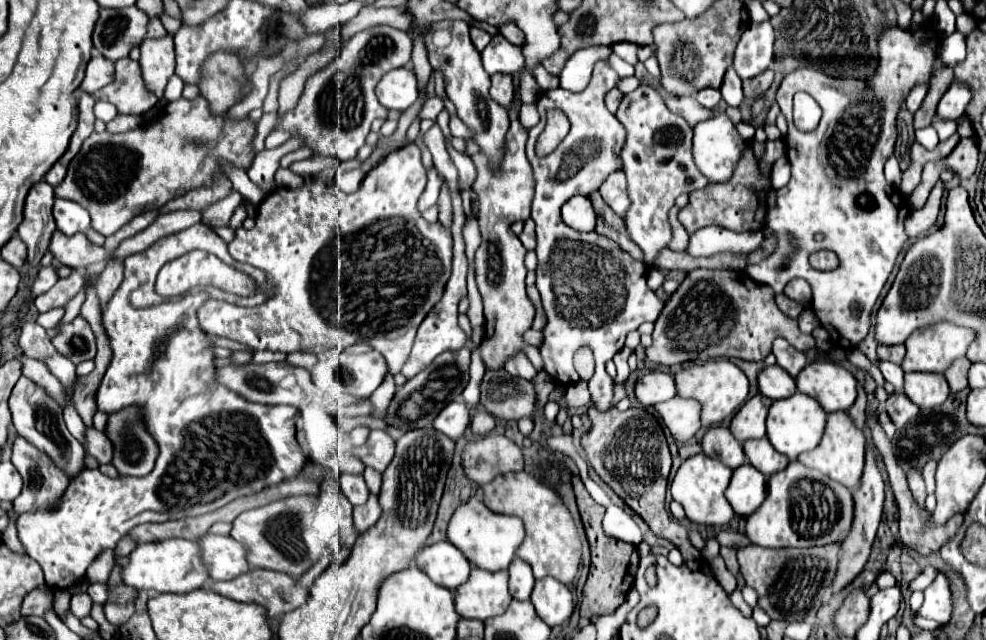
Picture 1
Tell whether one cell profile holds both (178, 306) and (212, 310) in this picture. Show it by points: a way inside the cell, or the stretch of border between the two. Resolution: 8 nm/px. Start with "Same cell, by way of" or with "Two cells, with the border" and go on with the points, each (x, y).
Two cells, with the border (208, 334), (206, 334), (201, 329), (197, 315), (198, 310), (209, 299), (225, 301)

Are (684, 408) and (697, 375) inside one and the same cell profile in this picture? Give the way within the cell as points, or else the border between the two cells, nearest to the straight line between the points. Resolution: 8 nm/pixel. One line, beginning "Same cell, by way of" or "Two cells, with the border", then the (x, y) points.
Two cells, with the border (677, 395), (680, 395), (684, 398), (693, 398), (699, 401), (699, 403), (701, 404), (700, 420), (703, 427)

